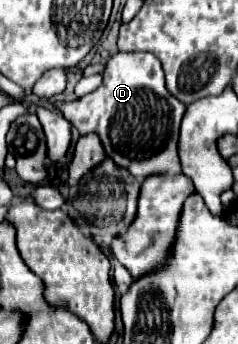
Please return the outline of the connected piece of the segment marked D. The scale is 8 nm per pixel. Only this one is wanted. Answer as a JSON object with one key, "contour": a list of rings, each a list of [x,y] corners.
{"contour":[[[116,52],[104,66],[102,84],[78,102],[60,102],[60,110],[80,134],[98,132],[106,154],[132,176],[144,180],[154,172],[180,172],[176,142],[186,106],[166,90],[162,64],[154,54]]]}

